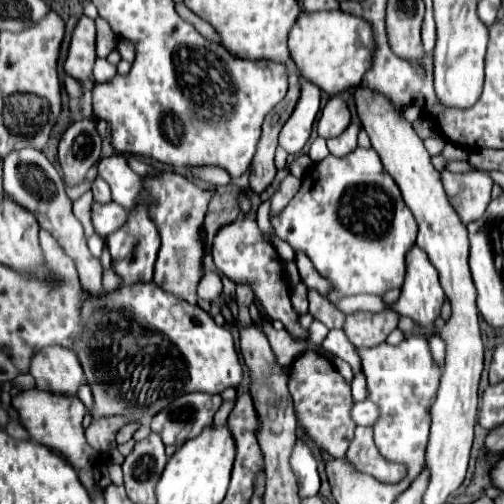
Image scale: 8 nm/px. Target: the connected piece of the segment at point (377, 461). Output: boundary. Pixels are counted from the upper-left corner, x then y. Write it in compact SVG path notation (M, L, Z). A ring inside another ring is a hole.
M356 427L356 435L346 451L346 459L354 465L356 471L372 475L382 483L398 483L406 475L402 465L386 461L378 453L372 437L372 427Z

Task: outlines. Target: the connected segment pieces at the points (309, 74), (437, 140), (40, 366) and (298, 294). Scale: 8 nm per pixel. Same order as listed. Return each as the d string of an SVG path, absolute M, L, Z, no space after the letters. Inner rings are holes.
M302 11L288 35L290 59L296 63L300 75L328 95L338 95L354 85L360 85L362 75L372 63L372 45L370 25L344 11Z
M430 136L423 141L424 146L431 156L439 155L446 146L446 139L441 136Z
M46 347L46 351L38 351L30 363L30 375L36 379L38 389L66 395L76 395L78 387L84 383L84 371L76 353L64 347Z
M298 283L298 285L292 287L292 291L290 291L292 303L298 305L298 315L308 313L308 297L306 297L306 291L308 291L308 289L306 289L304 283Z

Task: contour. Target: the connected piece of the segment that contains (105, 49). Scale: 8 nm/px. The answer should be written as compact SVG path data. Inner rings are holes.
M102 17L96 19L96 31L98 31L98 37L96 37L98 57L108 57L108 53L118 45L118 37Z

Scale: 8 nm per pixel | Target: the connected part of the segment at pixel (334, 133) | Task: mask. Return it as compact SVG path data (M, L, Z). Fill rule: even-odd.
M332 97L318 119L318 135L324 139L338 137L350 123L350 111L340 97Z

